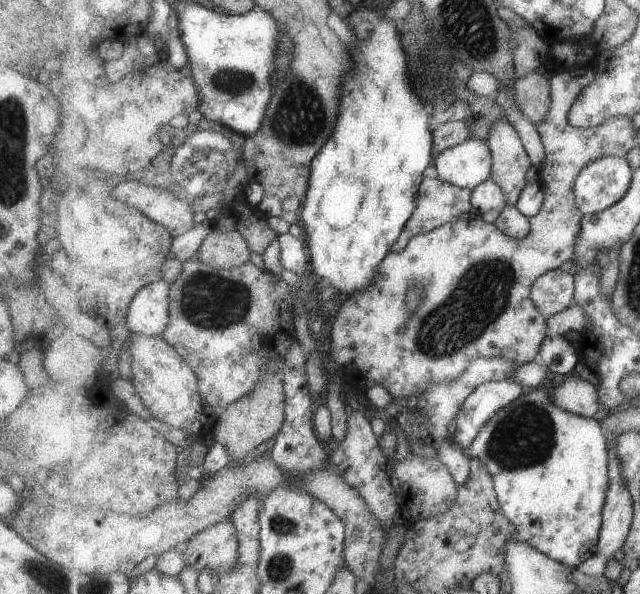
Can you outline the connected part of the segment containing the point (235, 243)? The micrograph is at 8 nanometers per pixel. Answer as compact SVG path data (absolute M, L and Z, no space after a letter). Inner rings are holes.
M215 228L201 245L199 260L222 269L247 264L251 260L247 241L239 231L222 232Z

